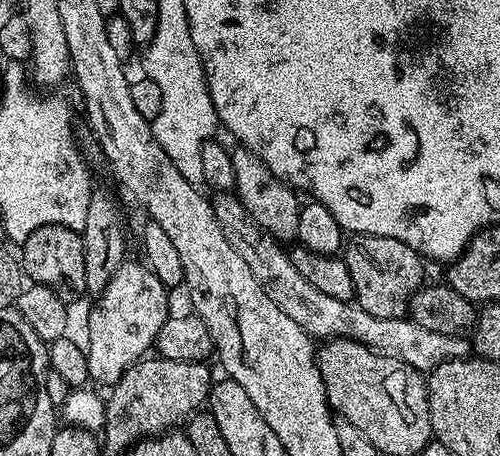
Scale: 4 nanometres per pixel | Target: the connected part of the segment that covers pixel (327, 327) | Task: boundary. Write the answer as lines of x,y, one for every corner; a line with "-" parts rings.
216,191
211,194
212,210
218,219
218,227
222,227
222,235
230,239
230,247
242,255
242,260
250,266
254,279
262,283
262,291
270,295
270,299
302,331
306,331
313,339
331,339
345,337
351,341
362,343
375,349
377,353
385,353
387,357
396,357
402,363
419,369
427,375
447,361
460,361
473,352
472,342
467,336
438,335
438,331
426,331
426,327
418,327
407,316
394,319
377,319
370,311
362,311
362,307
352,301
330,299
322,291
317,291
302,275
298,275
294,263
290,263
287,252
281,242
271,237
246,211
246,207
235,194

